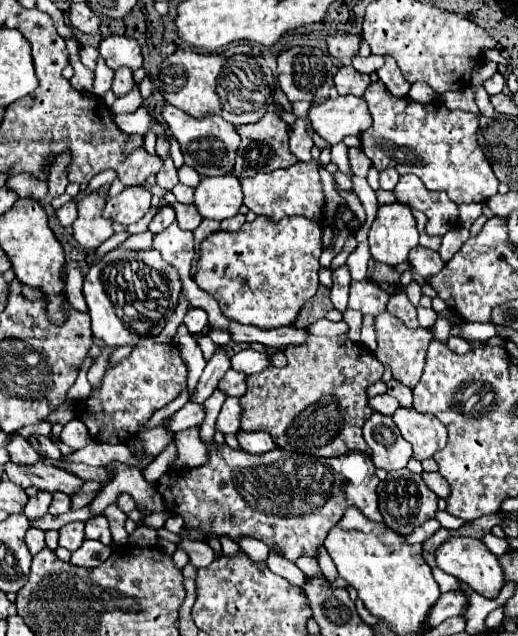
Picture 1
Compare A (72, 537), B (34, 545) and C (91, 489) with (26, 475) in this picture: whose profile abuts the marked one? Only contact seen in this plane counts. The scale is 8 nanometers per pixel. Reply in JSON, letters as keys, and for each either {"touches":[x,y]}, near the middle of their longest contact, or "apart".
{"A":"apart","B":"apart","C":{"touches":[78,490]}}

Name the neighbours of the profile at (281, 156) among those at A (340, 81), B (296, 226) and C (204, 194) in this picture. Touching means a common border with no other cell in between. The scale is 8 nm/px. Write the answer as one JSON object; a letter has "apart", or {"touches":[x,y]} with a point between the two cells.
{"A":"apart","B":"apart","C":{"touches":[235,176]}}

